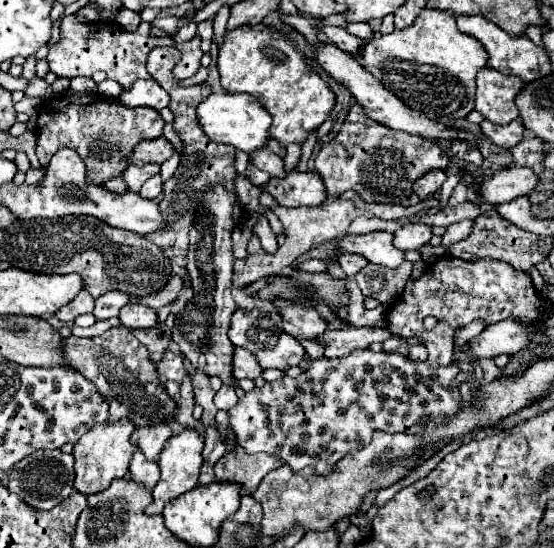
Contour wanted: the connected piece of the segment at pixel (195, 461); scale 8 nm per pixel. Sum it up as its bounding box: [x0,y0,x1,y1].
[146,429,204,515]

